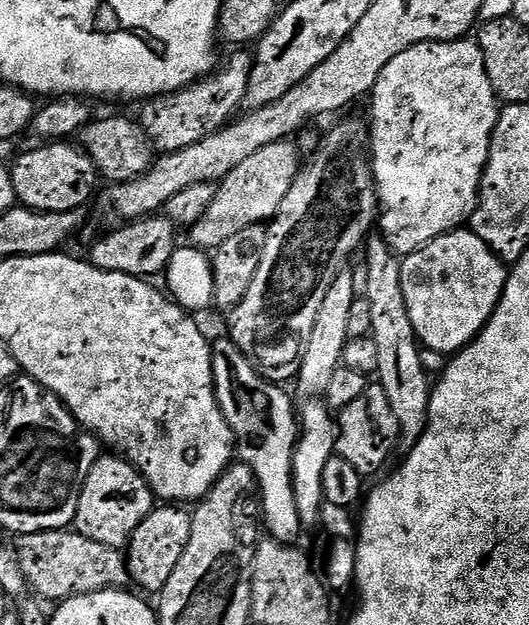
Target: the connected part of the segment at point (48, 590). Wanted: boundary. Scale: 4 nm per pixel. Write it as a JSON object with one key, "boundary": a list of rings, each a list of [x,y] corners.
{"boundary":[[[75,529],[40,531],[20,536],[16,542],[17,560],[21,563],[25,582],[38,591],[36,594],[42,600],[64,601],[96,591],[115,591],[130,586],[129,566],[125,564],[124,554],[111,545],[99,545],[99,541],[83,537]]]}

